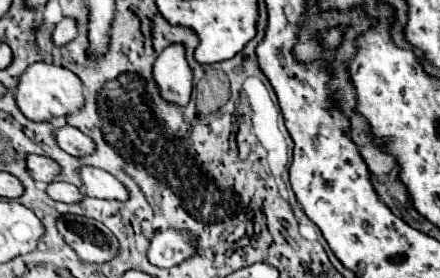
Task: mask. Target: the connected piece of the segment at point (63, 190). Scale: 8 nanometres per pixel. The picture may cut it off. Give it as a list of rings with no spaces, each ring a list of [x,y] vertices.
[[[54,181],[48,185],[48,195],[54,201],[62,201],[62,203],[80,203],[86,195],[72,183],[64,183],[64,181]]]

